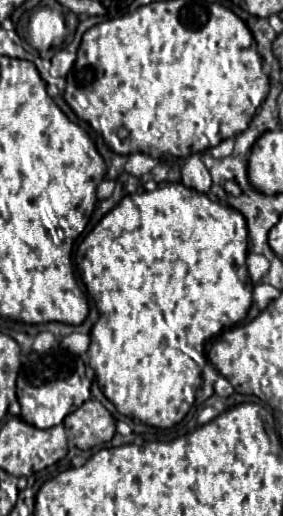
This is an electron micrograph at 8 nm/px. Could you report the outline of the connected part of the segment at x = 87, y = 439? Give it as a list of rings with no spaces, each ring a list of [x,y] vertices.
[[[87,400],[77,412],[63,420],[63,426],[69,432],[69,440],[79,450],[91,450],[115,436],[115,418],[97,400]]]

